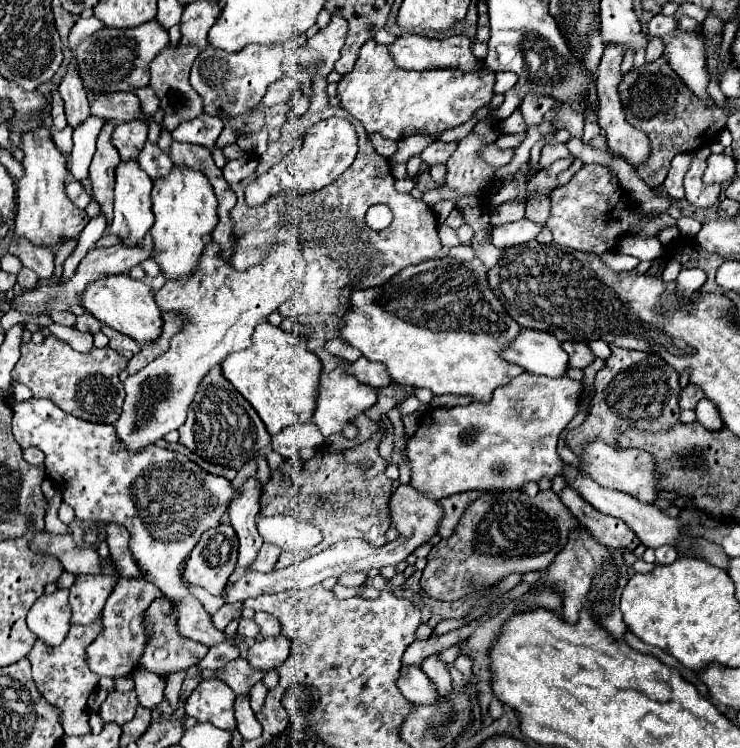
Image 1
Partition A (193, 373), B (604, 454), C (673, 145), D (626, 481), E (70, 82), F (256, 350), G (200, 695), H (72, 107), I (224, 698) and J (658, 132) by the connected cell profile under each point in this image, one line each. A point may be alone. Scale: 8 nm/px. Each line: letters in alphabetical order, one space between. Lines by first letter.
A
B D
C J
E H
F
G I

